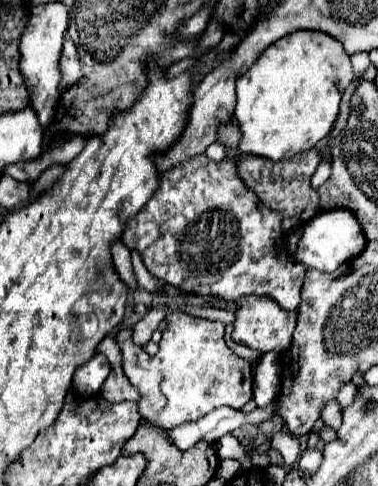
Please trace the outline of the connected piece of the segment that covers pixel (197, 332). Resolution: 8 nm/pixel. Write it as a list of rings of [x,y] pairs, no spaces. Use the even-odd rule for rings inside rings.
[[[172,312],[164,322],[166,330],[156,356],[150,356],[142,346],[132,342],[130,328],[124,328],[116,336],[122,350],[124,374],[140,392],[140,414],[144,420],[170,430],[184,422],[196,422],[220,406],[242,408],[252,398],[252,366],[228,348],[220,322],[184,312]]]

